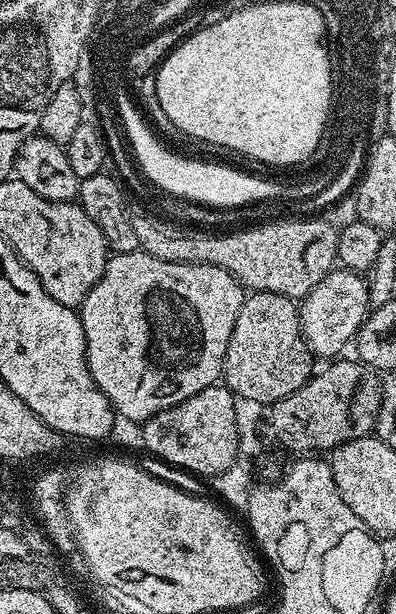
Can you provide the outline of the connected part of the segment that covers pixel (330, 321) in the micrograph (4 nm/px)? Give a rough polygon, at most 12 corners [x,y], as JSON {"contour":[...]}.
{"contour":[[329,272],[299,301],[313,357],[336,358],[371,309],[367,281]]}

